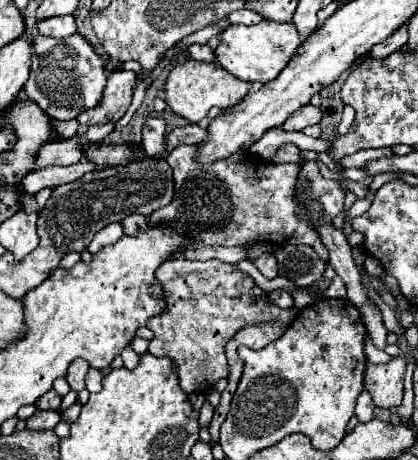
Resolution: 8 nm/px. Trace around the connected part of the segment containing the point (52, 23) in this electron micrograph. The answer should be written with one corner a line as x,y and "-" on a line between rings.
56,16
56,18
46,18
44,22
38,22
38,32
44,36
54,36
54,38
66,38
76,32
76,22
74,16

